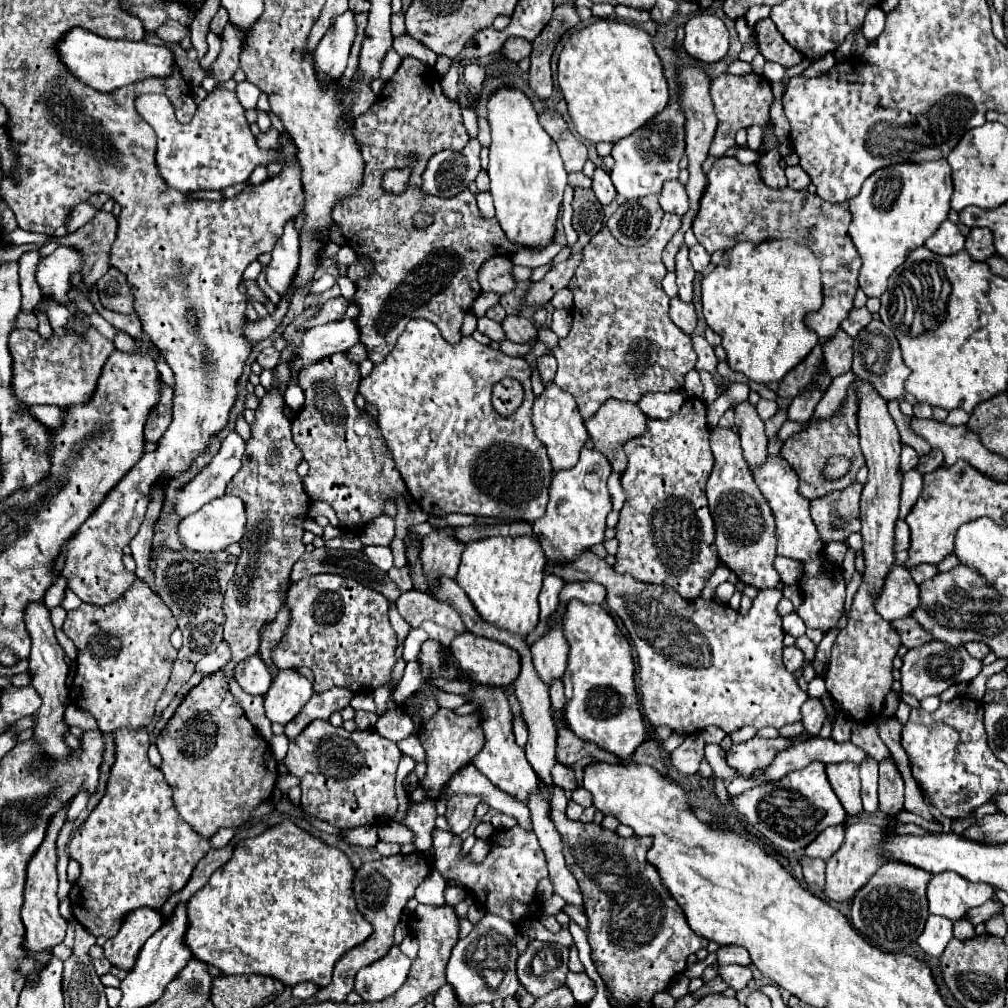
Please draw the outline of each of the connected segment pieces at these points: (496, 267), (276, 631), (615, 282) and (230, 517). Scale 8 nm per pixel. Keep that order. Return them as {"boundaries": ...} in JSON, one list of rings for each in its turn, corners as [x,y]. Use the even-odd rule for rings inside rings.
{"boundaries":[[[[491,257],[481,265],[479,271],[479,285],[481,291],[485,293],[497,293],[497,295],[505,295],[509,291],[515,289],[515,279],[511,277],[511,259],[509,257]]],[[[285,603],[281,605],[281,611],[277,613],[277,619],[273,619],[273,623],[265,623],[265,627],[261,627],[261,647],[259,647],[259,655],[261,659],[265,659],[265,665],[269,667],[269,671],[273,671],[273,679],[277,677],[279,669],[273,667],[273,661],[269,659],[273,647],[277,647],[277,643],[283,639],[285,631],[289,625],[289,609],[285,607]]],[[[665,213],[657,233],[641,247],[623,247],[609,233],[607,227],[593,235],[593,239],[583,247],[583,259],[567,285],[567,289],[571,289],[573,293],[573,323],[569,335],[559,339],[557,347],[553,349],[549,349],[543,343],[535,343],[535,347],[525,355],[529,367],[535,367],[535,361],[547,353],[551,353],[557,359],[555,385],[573,395],[583,421],[591,419],[597,413],[597,409],[609,399],[639,403],[639,399],[647,393],[669,393],[681,389],[685,375],[697,363],[691,337],[677,329],[675,323],[669,319],[669,297],[661,287],[661,279],[667,273],[661,261],[661,253],[679,227],[681,217]]],[[[223,495],[209,501],[197,513],[185,517],[179,525],[179,537],[185,549],[189,551],[221,551],[231,543],[239,543],[245,537],[245,505],[239,497]]]]}

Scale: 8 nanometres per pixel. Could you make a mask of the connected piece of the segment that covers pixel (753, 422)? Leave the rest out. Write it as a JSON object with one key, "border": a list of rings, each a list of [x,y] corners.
{"border":[[[739,403],[735,407],[735,425],[739,429],[745,461],[749,463],[749,471],[753,471],[761,467],[761,463],[765,463],[767,459],[765,425],[759,419],[755,407],[749,403]]]}

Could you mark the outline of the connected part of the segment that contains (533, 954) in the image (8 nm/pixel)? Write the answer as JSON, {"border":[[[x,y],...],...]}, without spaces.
{"border":[[[529,941],[527,949],[517,959],[517,977],[527,993],[543,997],[551,989],[565,983],[569,973],[567,967],[569,949],[557,943]]]}

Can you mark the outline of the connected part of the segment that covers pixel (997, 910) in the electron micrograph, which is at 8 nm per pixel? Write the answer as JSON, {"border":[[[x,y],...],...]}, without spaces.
{"border":[[[987,901],[985,905],[981,907],[975,907],[967,913],[967,919],[973,923],[973,925],[979,925],[979,923],[987,923],[989,919],[993,919],[995,915],[1001,915],[1001,907],[993,901]]]}

